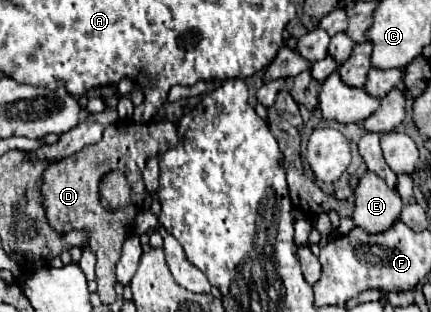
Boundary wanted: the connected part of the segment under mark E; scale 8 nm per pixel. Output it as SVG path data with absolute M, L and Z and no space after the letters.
M365 172L355 188L353 222L367 234L381 234L399 220L403 202L397 190L391 190L383 178Z

